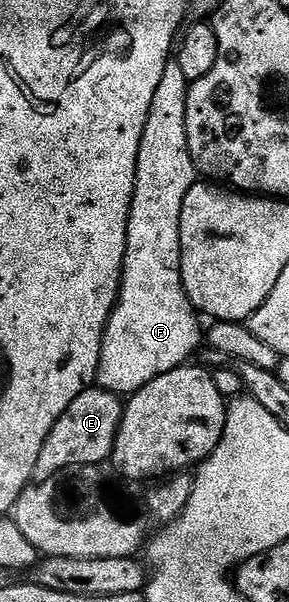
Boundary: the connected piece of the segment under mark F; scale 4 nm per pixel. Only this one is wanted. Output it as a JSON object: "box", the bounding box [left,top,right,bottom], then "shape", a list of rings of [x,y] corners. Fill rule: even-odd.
{"box":[96,61,204,397],"shape":[[[171,61],[164,69],[164,77],[160,77],[160,86],[152,97],[148,125],[144,125],[144,137],[140,141],[136,185],[128,217],[122,284],[118,290],[118,303],[112,309],[104,329],[96,380],[97,386],[119,397],[134,395],[140,389],[144,389],[144,385],[156,381],[156,377],[172,373],[172,369],[177,367],[187,366],[191,362],[190,354],[194,350],[197,352],[204,343],[204,327],[198,324],[199,312],[192,305],[184,289],[180,245],[180,213],[184,209],[184,197],[188,197],[188,189],[192,189],[192,185],[199,178],[192,161],[192,153],[188,153],[186,114],[190,85],[184,73],[180,73],[178,62]]]}

